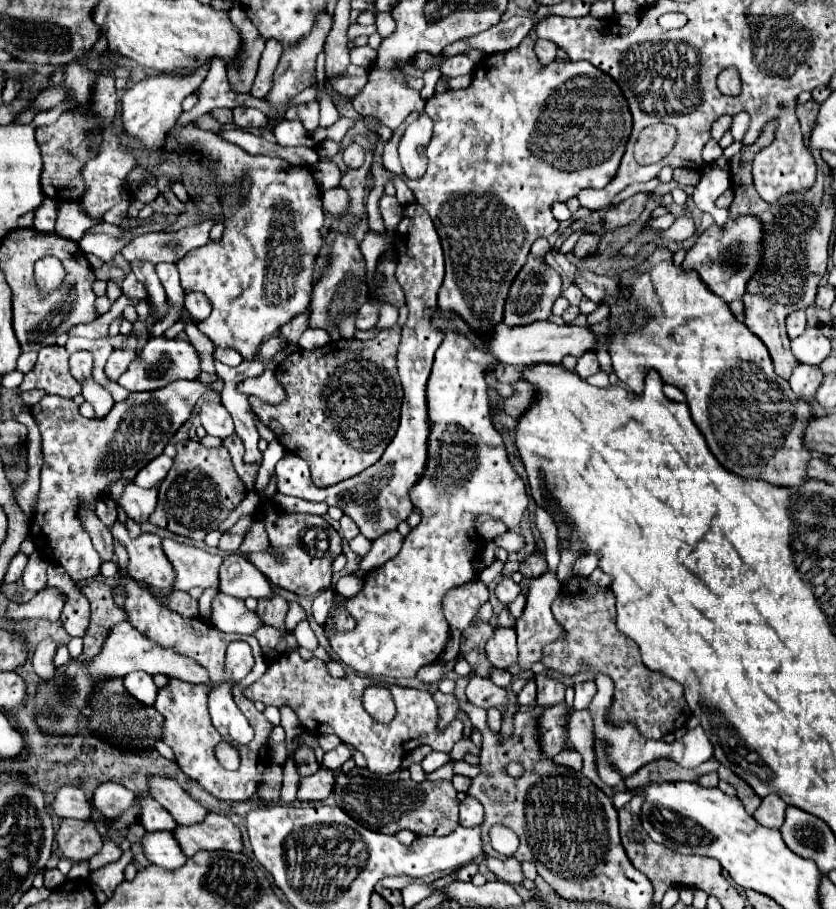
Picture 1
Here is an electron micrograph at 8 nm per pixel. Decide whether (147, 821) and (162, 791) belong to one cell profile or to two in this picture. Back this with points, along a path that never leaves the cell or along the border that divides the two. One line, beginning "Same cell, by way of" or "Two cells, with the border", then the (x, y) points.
Two cells, with the border (149, 792), (151, 794), (151, 797), (153, 797), (153, 799), (156, 799), (175, 818), (175, 821), (177, 821), (178, 826)

